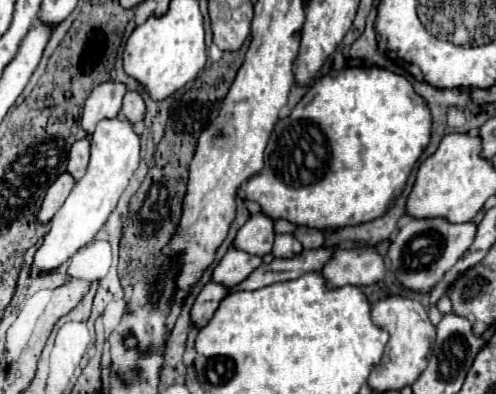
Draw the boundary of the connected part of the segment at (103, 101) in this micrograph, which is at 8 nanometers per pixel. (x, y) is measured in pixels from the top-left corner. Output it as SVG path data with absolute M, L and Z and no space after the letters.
M105 82L93 88L89 98L85 100L85 108L81 114L81 128L87 132L87 136L93 134L97 122L105 118L115 118L119 114L125 92L127 88L117 82Z

